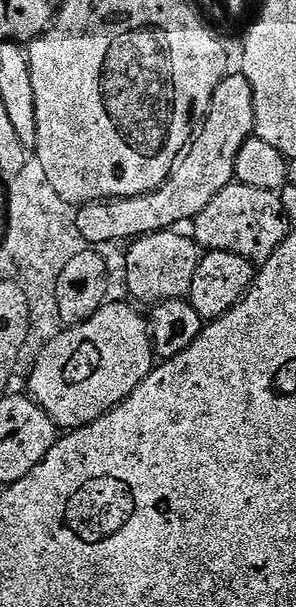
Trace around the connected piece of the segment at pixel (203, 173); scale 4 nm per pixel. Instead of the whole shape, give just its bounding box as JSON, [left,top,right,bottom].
[81,73,255,245]

